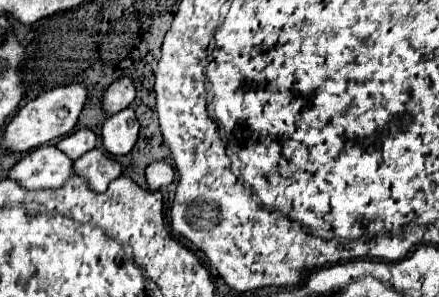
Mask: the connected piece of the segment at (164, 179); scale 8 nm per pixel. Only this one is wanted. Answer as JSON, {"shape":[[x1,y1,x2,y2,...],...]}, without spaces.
{"shape":[[153,162,147,166,147,184,149,184,149,190,159,190,163,186,169,186,175,178,175,172,171,168,171,164,167,162]]}

